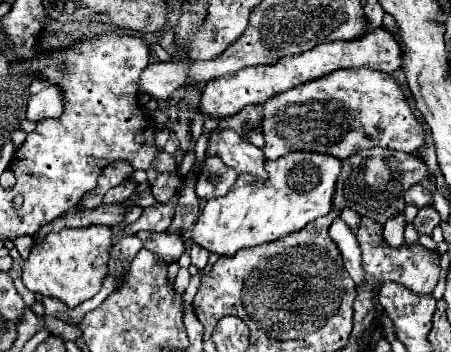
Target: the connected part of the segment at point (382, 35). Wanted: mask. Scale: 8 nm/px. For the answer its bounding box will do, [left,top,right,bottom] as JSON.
[198,29,402,119]

